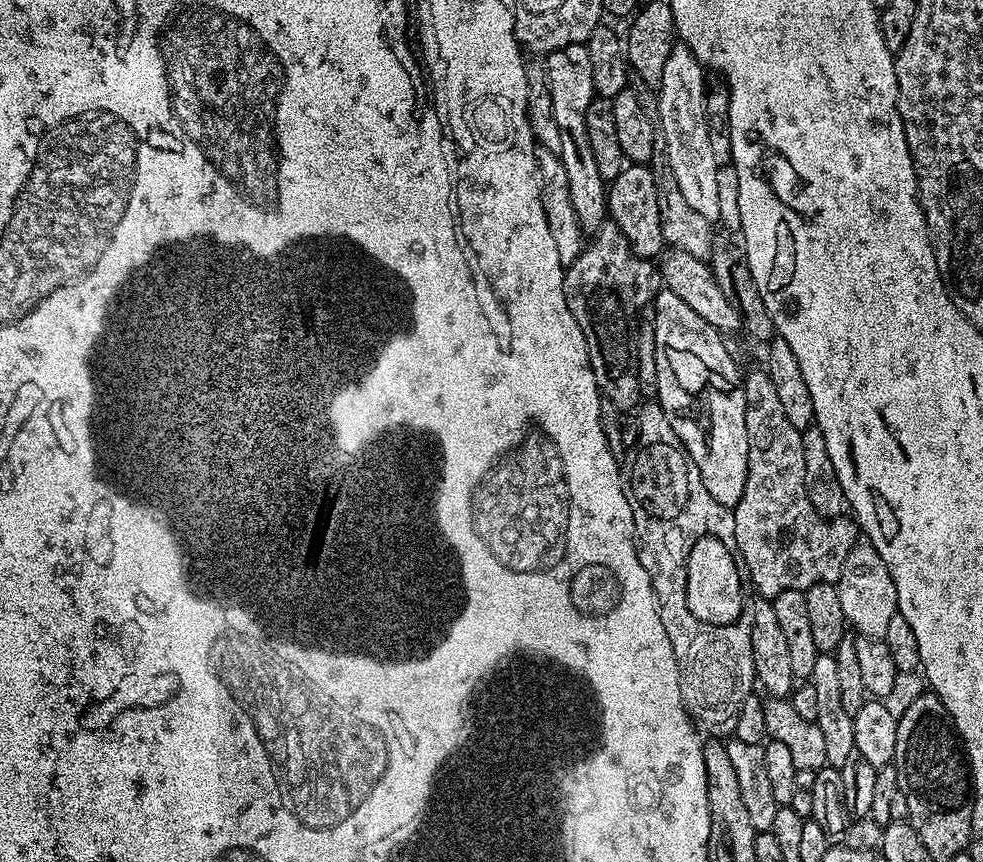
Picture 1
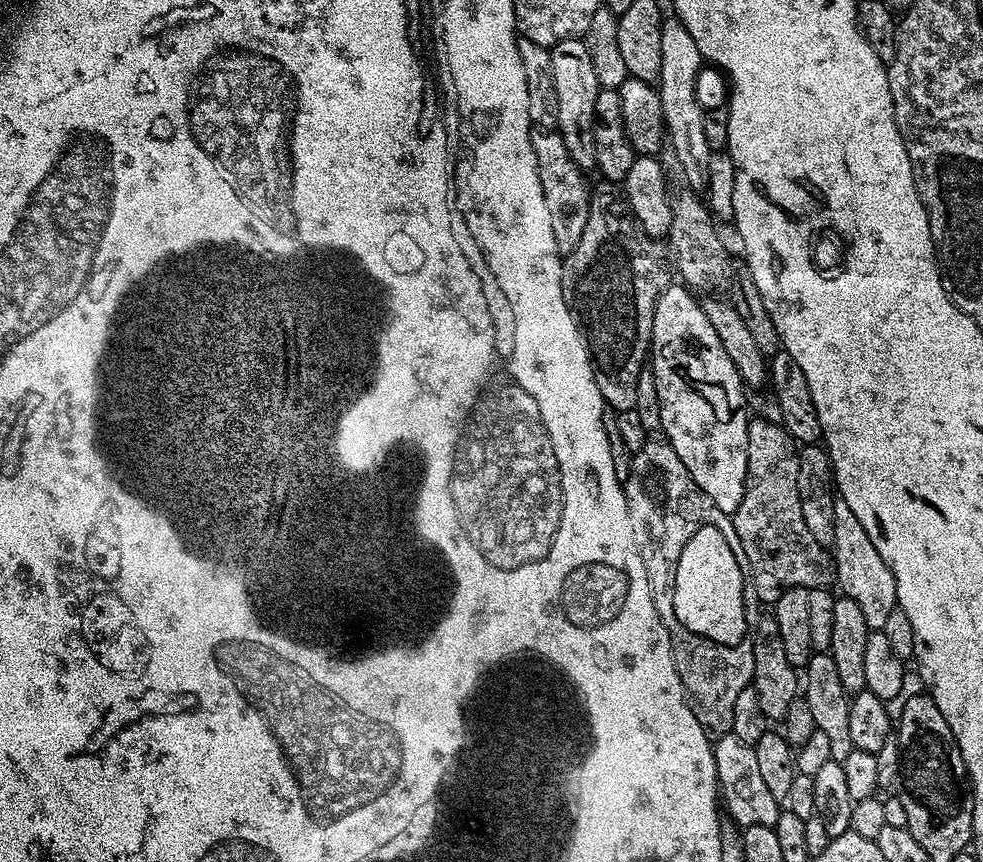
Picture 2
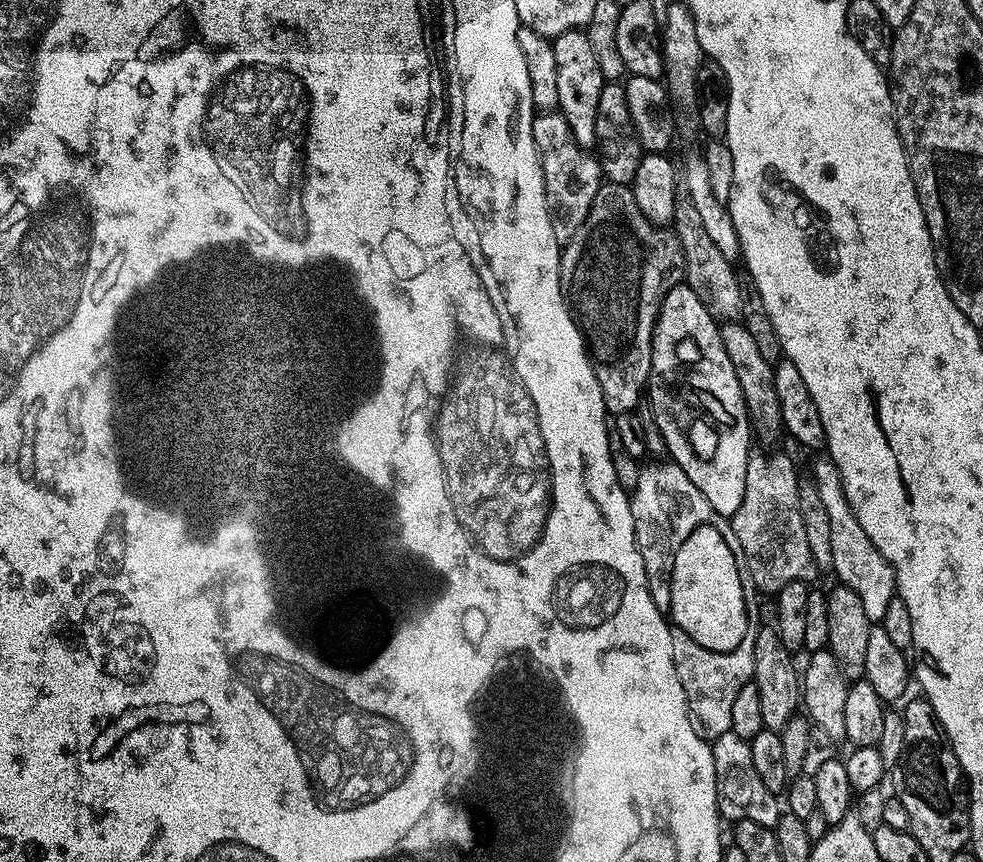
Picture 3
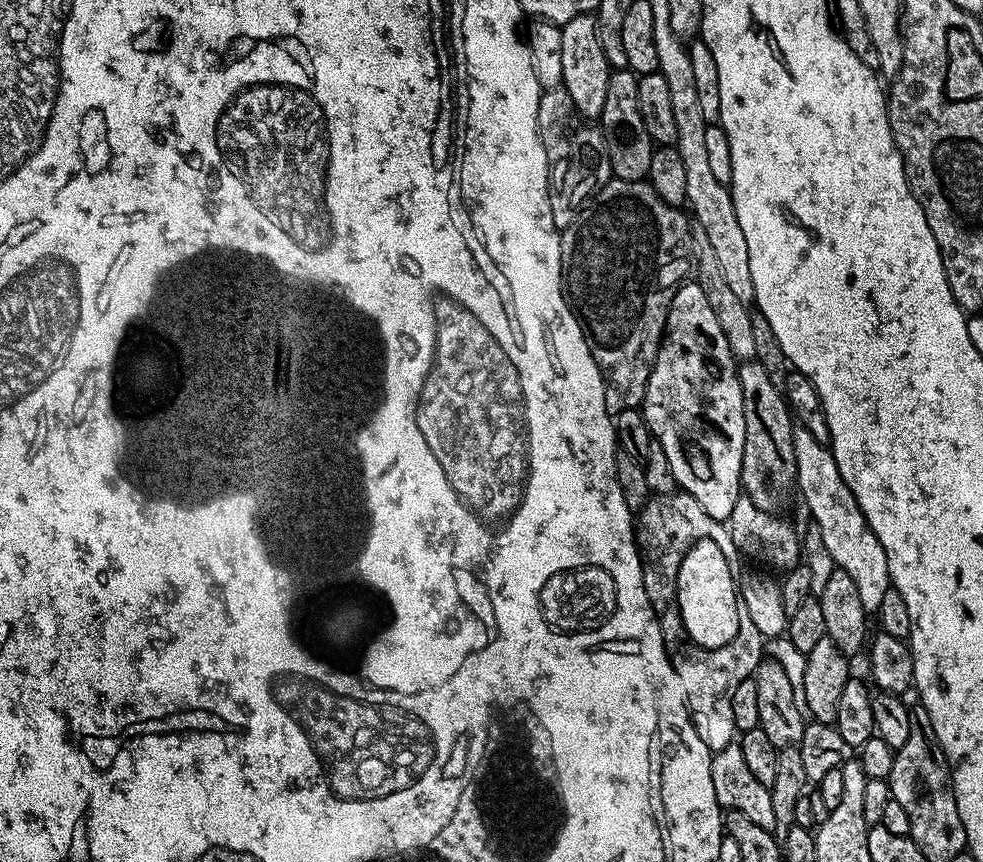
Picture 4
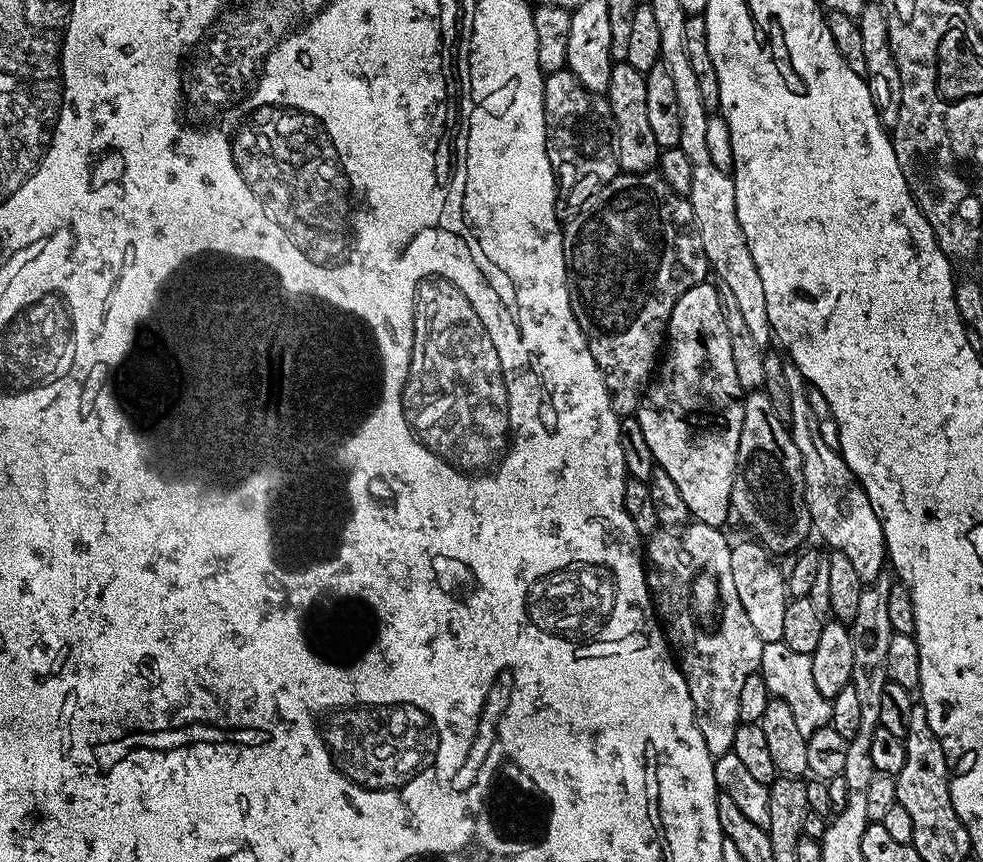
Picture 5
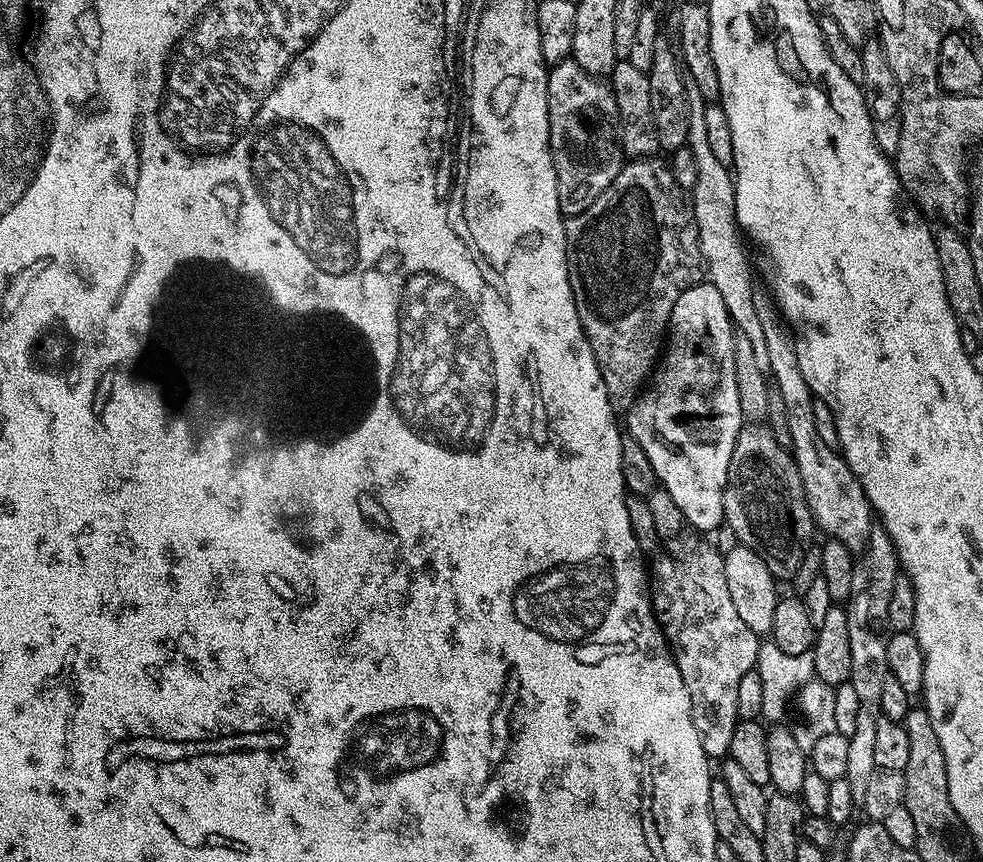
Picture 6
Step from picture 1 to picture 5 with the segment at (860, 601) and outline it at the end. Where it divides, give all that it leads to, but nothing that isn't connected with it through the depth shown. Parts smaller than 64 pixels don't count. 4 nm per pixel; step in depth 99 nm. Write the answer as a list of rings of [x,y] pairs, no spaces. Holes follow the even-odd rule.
[[[791,362],[785,363],[785,372],[787,385],[790,388],[788,424],[794,446],[798,446],[798,454],[802,454],[804,497],[815,535],[820,535],[829,544],[827,547],[831,551],[846,554],[860,580],[874,581],[886,566],[884,535],[882,526],[878,522],[878,514],[874,514],[874,506],[870,506],[866,490],[862,490],[862,486],[846,466],[839,451],[822,442],[822,434],[818,434],[818,422],[814,422],[814,414],[810,410],[804,376]]]

